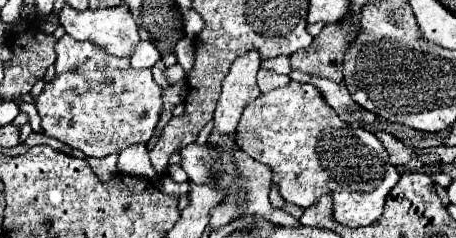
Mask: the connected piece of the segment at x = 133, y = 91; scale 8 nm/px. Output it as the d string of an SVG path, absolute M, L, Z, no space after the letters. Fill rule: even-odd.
M63 35L57 45L57 75L45 85L43 93L35 97L35 107L41 115L41 127L45 135L55 137L75 149L81 149L87 157L107 157L113 151L121 151L133 143L147 143L159 121L161 111L161 87L155 83L149 69L133 69L129 59L121 59L105 53L93 43L75 41L71 35Z

